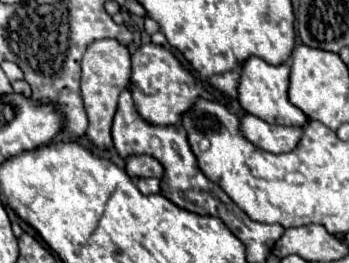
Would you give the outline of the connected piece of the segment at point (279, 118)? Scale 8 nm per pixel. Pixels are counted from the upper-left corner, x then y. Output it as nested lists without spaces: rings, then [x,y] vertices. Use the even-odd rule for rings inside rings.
[[[256,56],[248,58],[244,62],[244,70],[242,70],[240,86],[238,86],[238,92],[240,92],[238,102],[240,102],[240,106],[248,114],[254,114],[254,116],[262,118],[268,124],[304,126],[308,122],[308,116],[288,100],[288,74],[290,74],[288,64],[270,66],[270,64],[266,64],[264,60],[260,60]]]

